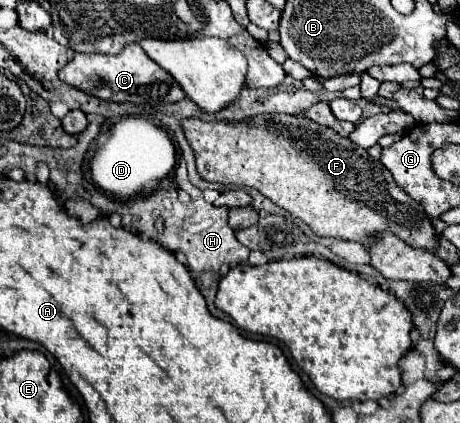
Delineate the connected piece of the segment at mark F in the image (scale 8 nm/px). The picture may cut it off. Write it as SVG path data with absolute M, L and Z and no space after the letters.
M259 113L257 117L245 121L201 121L197 117L189 117L181 119L181 125L195 153L197 173L205 181L253 187L293 217L303 219L311 231L321 237L349 239L369 245L369 235L377 231L391 231L411 247L437 247L437 235L423 207L401 191L397 183L393 183L393 177L385 165L371 159L369 153L363 147L357 147L349 137L341 137L337 131L313 123L305 115Z

